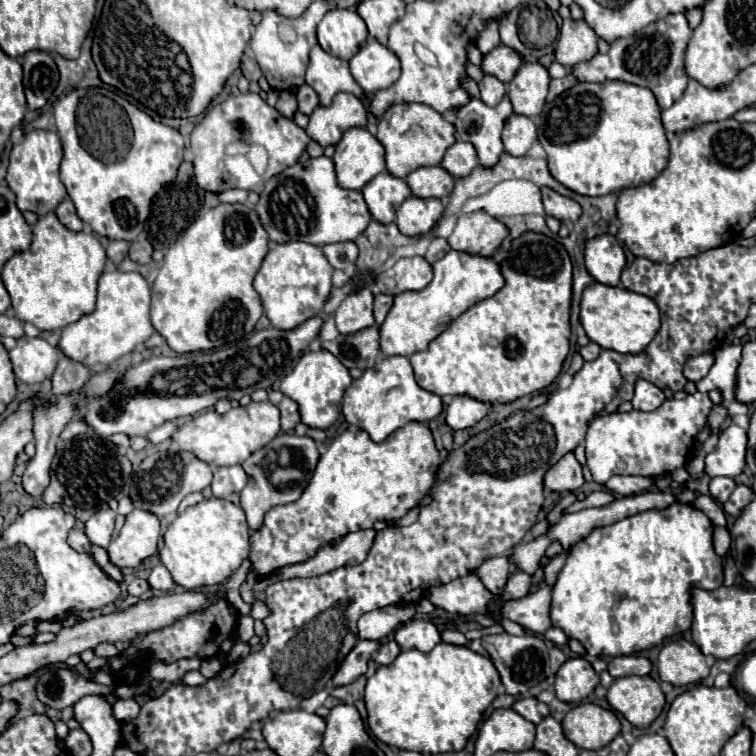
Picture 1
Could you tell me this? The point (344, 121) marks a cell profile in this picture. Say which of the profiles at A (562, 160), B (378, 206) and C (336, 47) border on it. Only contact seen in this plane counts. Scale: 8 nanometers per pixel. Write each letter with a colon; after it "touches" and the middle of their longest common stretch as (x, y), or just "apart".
A: apart
B: apart
C: apart

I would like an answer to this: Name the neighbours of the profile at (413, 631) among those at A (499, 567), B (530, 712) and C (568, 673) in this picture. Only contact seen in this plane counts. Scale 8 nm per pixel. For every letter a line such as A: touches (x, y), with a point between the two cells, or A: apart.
A: apart
B: apart
C: apart

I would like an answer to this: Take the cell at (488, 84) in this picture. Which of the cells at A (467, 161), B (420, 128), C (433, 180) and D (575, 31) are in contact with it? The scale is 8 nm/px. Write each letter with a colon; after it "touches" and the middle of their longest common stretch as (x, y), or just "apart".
A: apart
B: apart
C: apart
D: apart

